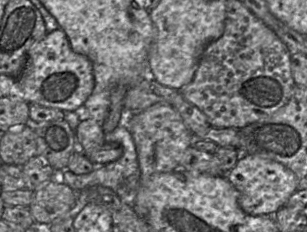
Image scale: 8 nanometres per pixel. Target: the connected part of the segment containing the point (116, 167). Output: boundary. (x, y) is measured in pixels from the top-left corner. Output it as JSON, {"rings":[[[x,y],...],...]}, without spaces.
{"rings":[[[124,123],[104,135],[105,143],[117,142],[123,147],[122,156],[113,162],[95,165],[95,169],[89,174],[77,175],[65,169],[63,170],[63,184],[68,185],[74,191],[101,185],[110,188],[122,200],[132,205],[140,179],[138,154],[133,136]]]}

